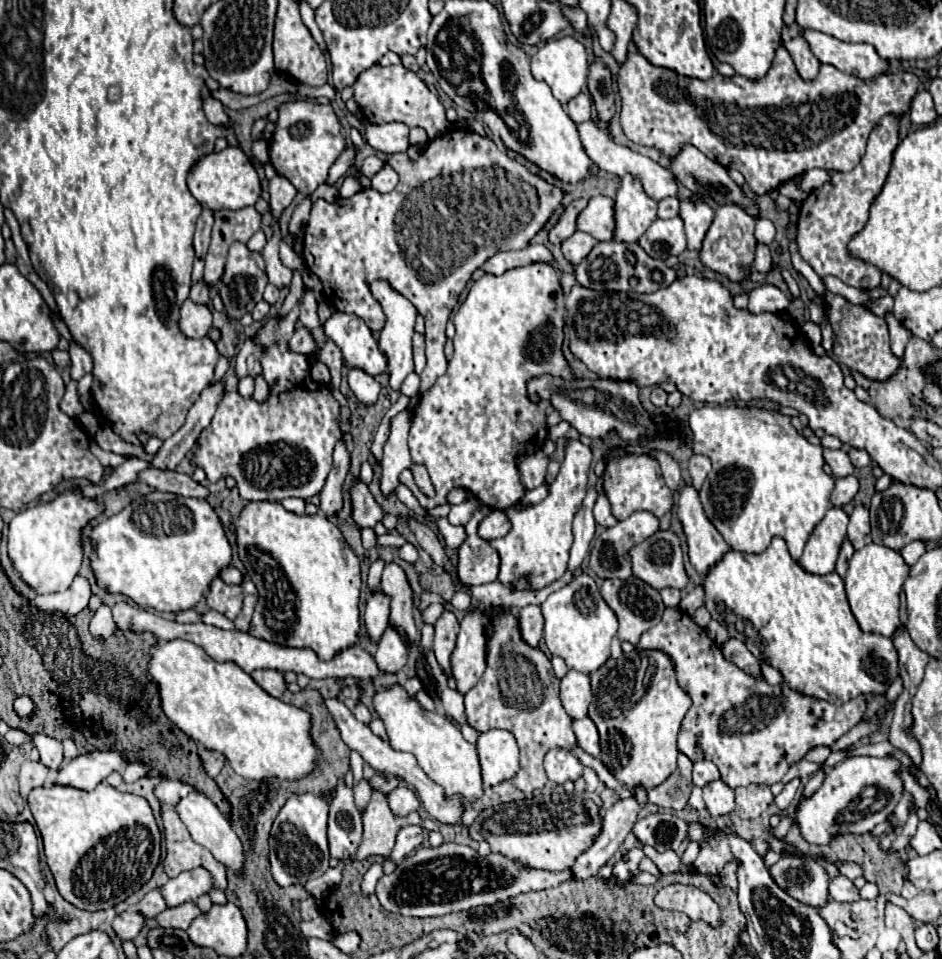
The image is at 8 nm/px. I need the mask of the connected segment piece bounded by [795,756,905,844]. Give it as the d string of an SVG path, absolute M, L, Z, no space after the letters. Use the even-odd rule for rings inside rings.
M851 756L845 758L841 764L837 764L827 776L823 786L815 792L815 796L811 796L809 800L799 800L797 808L795 808L795 822L801 828L801 834L805 836L807 842L811 844L829 844L831 838L835 834L841 832L855 832L855 834L863 834L863 832L871 832L877 824L881 824L897 806L897 802L901 800L903 794L903 780L901 780L901 772L903 772L903 764L895 758L895 756L883 756L883 758L873 758L873 756ZM865 786L881 786L885 788L891 798L887 802L887 806L881 812L869 814L857 822L851 824L841 824L843 820L843 810L849 806L849 802L861 794L861 790Z

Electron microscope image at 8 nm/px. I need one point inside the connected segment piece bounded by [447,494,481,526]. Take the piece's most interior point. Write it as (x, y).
(460, 514)

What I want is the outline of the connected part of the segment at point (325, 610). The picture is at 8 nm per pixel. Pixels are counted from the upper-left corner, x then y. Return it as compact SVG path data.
M249 502L241 514L235 518L235 522L231 524L233 532L235 532L235 540L237 540L237 554L239 554L239 560L243 562L245 570L247 570L247 576L253 580L253 584L257 586L259 590L259 604L255 608L255 614L253 614L253 622L251 622L251 634L257 636L257 638L263 638L263 640L269 640L269 642L275 642L275 644L281 644L281 646L293 646L293 648L311 648L317 652L317 656L321 660L329 660L333 658L339 650L343 648L349 648L357 642L357 632L359 632L359 590L361 590L361 568L359 568L359 560L357 556L353 554L353 550L347 546L347 542L343 540L339 528L323 514L303 514L303 516L297 516L293 512L287 512L279 502Z

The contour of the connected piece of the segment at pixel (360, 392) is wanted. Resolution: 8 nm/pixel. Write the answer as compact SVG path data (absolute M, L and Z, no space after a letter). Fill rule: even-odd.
M349 368L349 388L353 390L353 394L355 394L355 398L357 398L359 404L373 406L377 402L381 384L373 376L365 374L363 370Z

